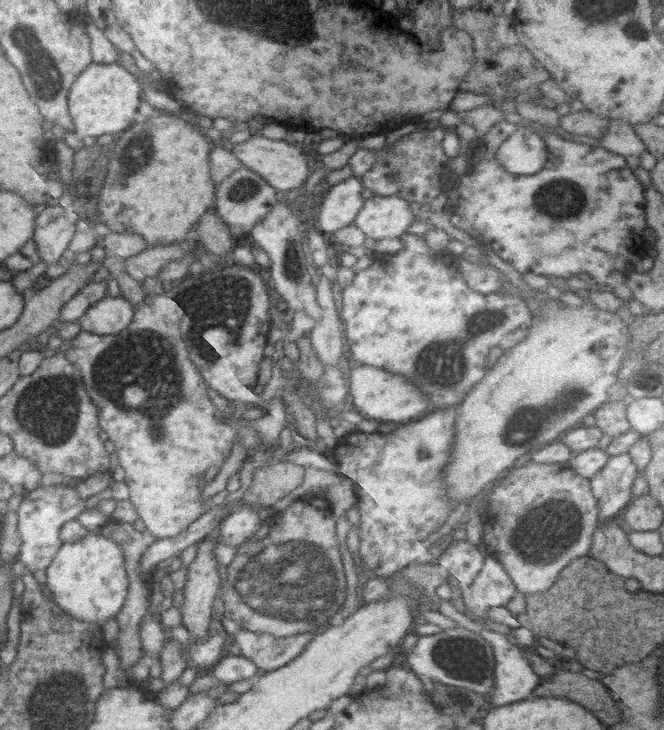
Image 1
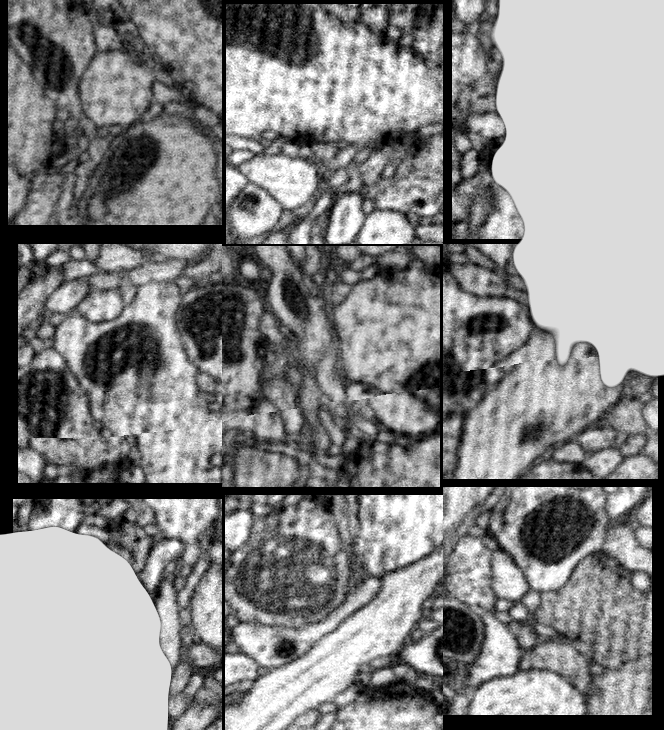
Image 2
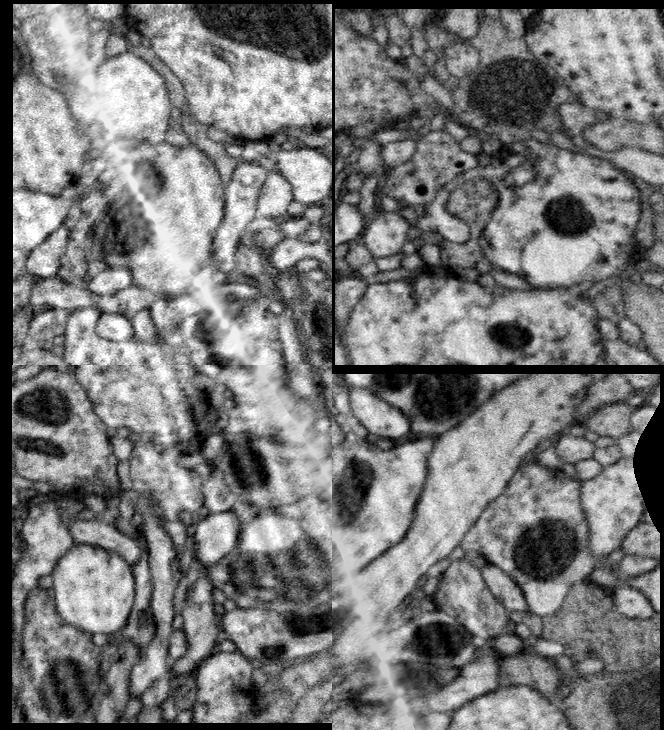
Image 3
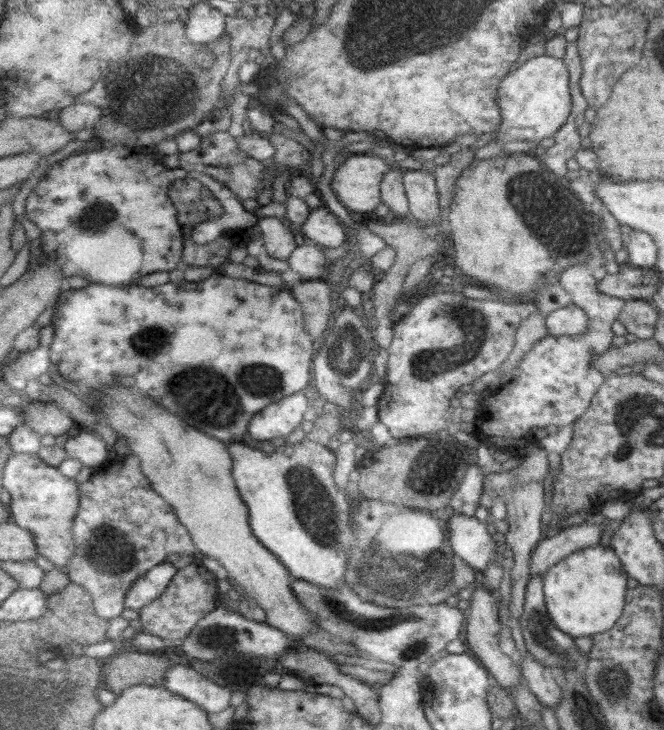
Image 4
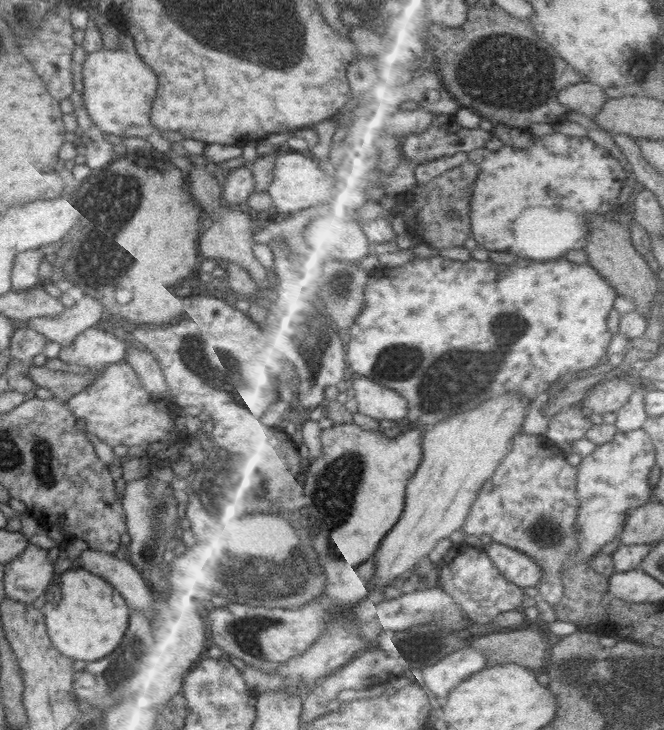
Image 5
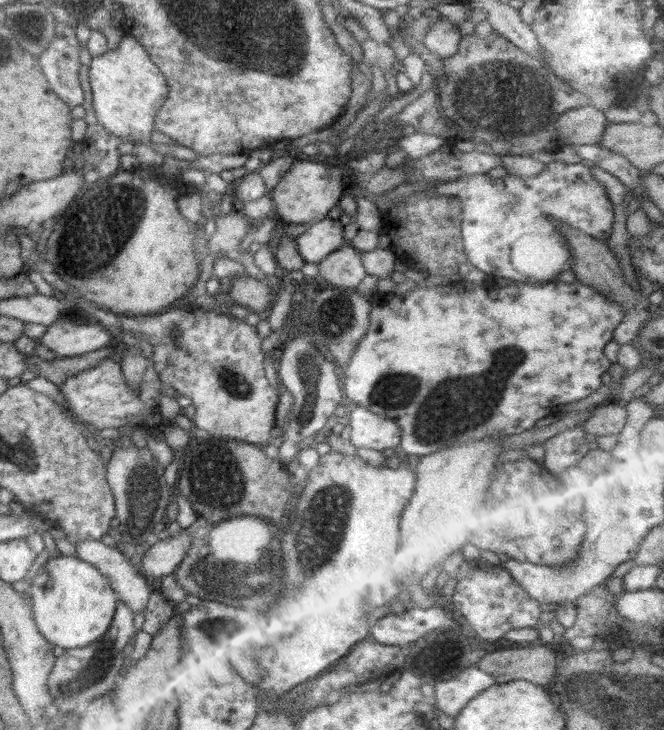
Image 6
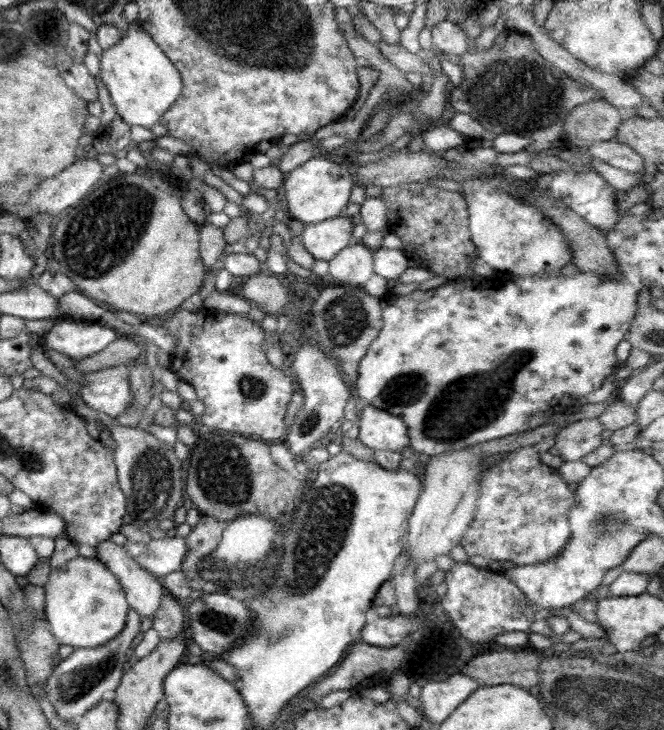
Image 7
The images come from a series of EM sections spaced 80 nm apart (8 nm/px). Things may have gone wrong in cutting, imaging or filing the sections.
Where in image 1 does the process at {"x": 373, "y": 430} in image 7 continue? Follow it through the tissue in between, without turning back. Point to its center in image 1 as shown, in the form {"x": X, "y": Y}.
{"x": 381, "y": 396}

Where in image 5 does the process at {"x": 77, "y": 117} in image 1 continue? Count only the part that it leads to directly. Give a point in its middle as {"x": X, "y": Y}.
{"x": 118, "y": 89}

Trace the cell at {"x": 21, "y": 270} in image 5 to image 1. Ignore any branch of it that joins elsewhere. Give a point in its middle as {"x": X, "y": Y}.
{"x": 54, "y": 228}

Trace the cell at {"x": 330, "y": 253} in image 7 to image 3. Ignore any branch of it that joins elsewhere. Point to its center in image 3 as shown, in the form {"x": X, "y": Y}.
{"x": 346, "y": 223}

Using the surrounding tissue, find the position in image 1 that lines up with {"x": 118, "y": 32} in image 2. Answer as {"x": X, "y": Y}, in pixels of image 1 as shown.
{"x": 111, "y": 39}

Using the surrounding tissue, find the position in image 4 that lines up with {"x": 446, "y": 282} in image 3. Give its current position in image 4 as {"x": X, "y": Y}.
{"x": 215, "y": 282}

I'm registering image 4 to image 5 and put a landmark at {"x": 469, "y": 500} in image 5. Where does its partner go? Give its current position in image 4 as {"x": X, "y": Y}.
{"x": 188, "y": 521}

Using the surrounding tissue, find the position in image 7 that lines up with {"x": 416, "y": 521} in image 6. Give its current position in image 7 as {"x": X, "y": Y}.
{"x": 424, "y": 515}

